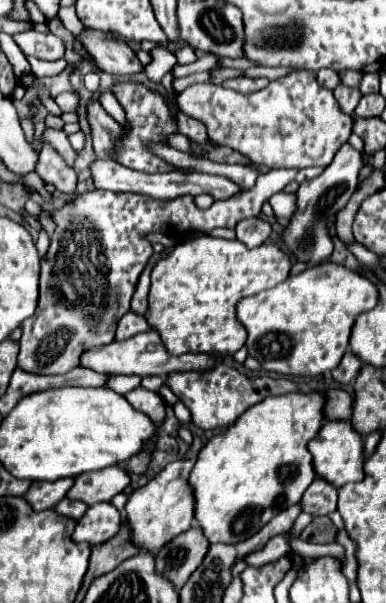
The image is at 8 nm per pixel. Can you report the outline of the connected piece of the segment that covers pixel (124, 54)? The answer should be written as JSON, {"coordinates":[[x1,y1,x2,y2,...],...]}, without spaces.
{"coordinates":[[87,30,83,36,79,36,79,40,85,44,87,52,95,58,99,70,103,72,113,76,131,76,145,70,137,54,127,44,107,40,103,32]]}

